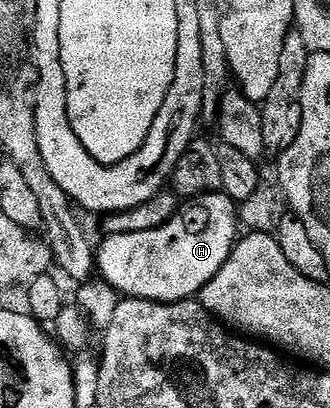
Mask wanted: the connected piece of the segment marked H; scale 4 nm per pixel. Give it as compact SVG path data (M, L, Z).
M223 192L210 193L183 204L178 214L164 227L152 231L136 231L128 235L107 236L106 242L96 249L96 269L123 298L135 297L141 301L188 301L201 294L203 287L224 267L236 242L239 240L240 222L236 216L235 202Z

